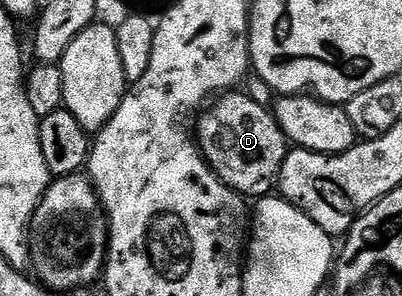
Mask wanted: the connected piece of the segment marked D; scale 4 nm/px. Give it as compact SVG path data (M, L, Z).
M230 90L219 95L201 113L203 116L197 117L196 139L203 158L224 184L243 198L261 198L275 191L288 151L288 141L273 111L265 108L260 101L240 93Z

